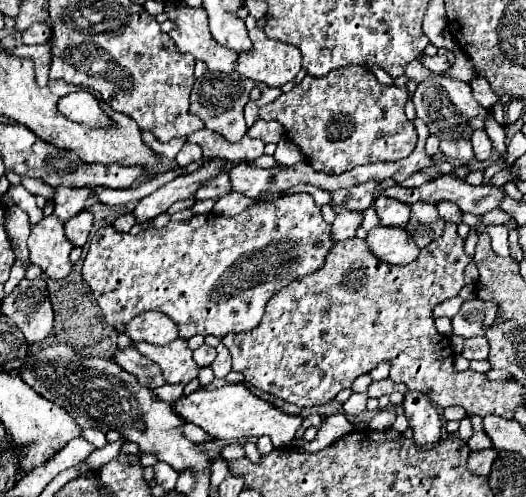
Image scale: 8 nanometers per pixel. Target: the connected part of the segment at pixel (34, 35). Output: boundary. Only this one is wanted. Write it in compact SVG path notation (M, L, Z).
M46 22L32 24L30 28L26 28L26 32L22 32L24 44L46 44L48 40L50 40L50 28Z

